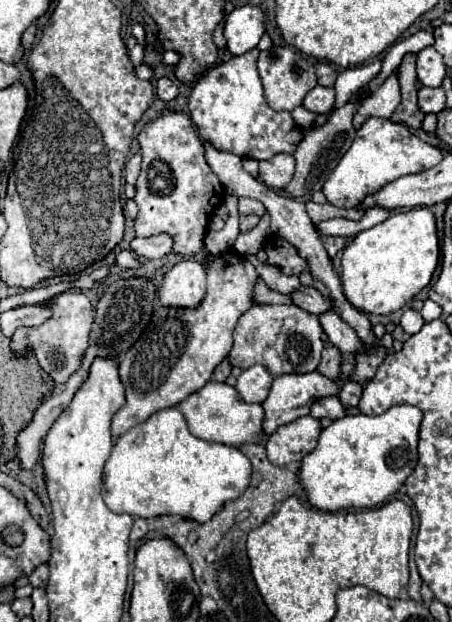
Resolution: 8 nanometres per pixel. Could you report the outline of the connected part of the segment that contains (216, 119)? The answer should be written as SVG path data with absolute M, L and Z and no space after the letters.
M252 49L206 71L188 99L190 117L204 141L218 151L230 151L242 159L250 157L256 161L286 153L286 143L290 143L288 119L292 119L288 111L276 113L268 107L256 71L258 53L258 49Z

